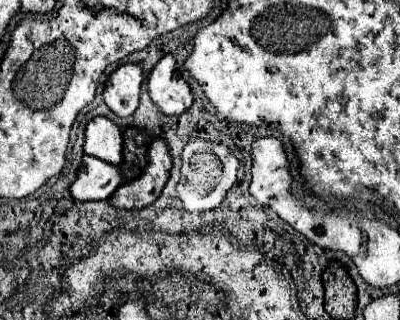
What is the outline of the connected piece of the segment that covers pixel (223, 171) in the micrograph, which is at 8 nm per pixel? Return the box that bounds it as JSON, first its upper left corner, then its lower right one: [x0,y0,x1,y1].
[177,140,239,214]

